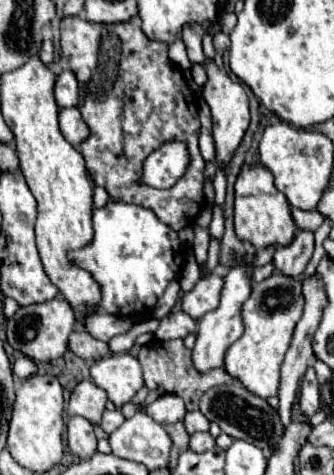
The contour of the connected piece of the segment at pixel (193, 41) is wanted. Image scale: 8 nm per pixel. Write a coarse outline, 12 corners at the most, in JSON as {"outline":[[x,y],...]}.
{"outline":[[185,26],[183,42],[189,60],[203,64],[205,54],[201,48],[203,26]]}

